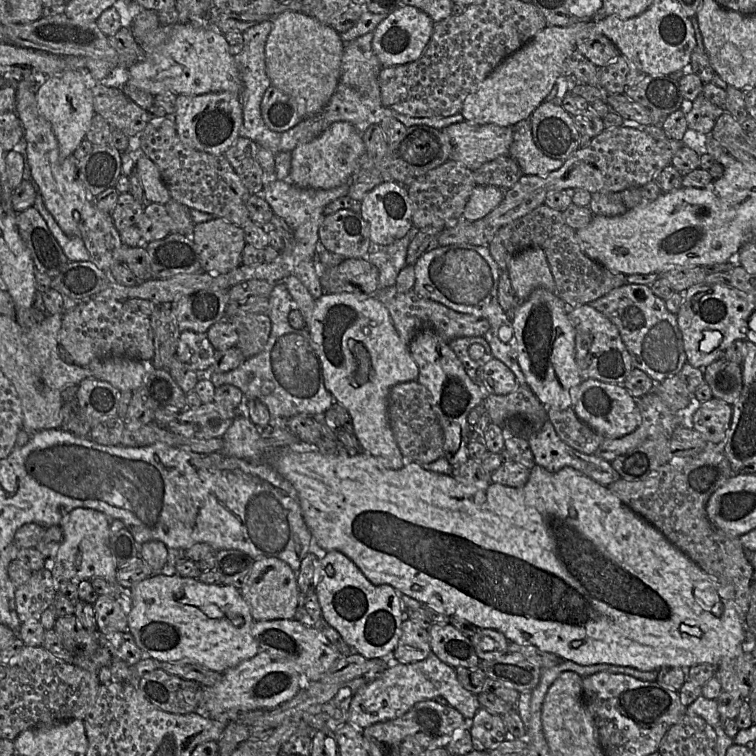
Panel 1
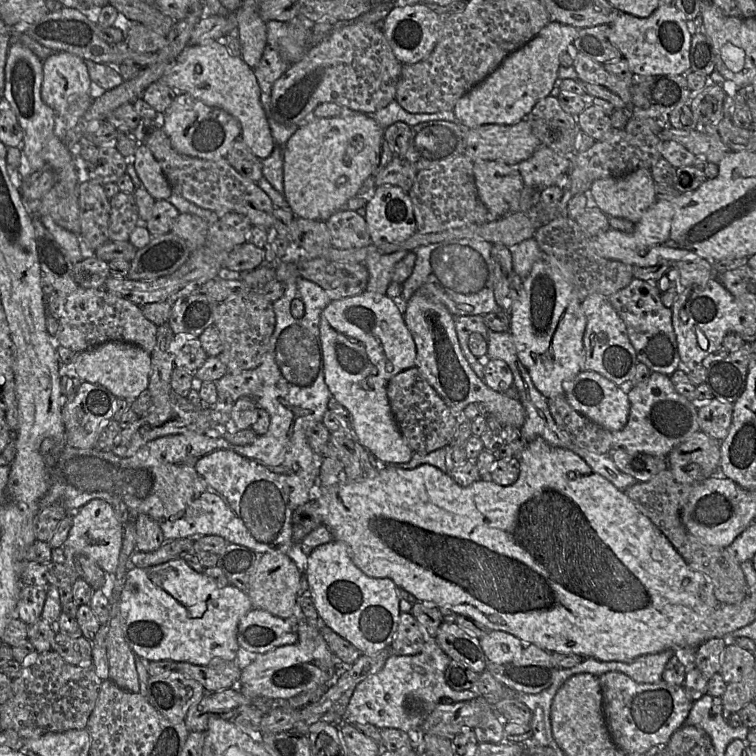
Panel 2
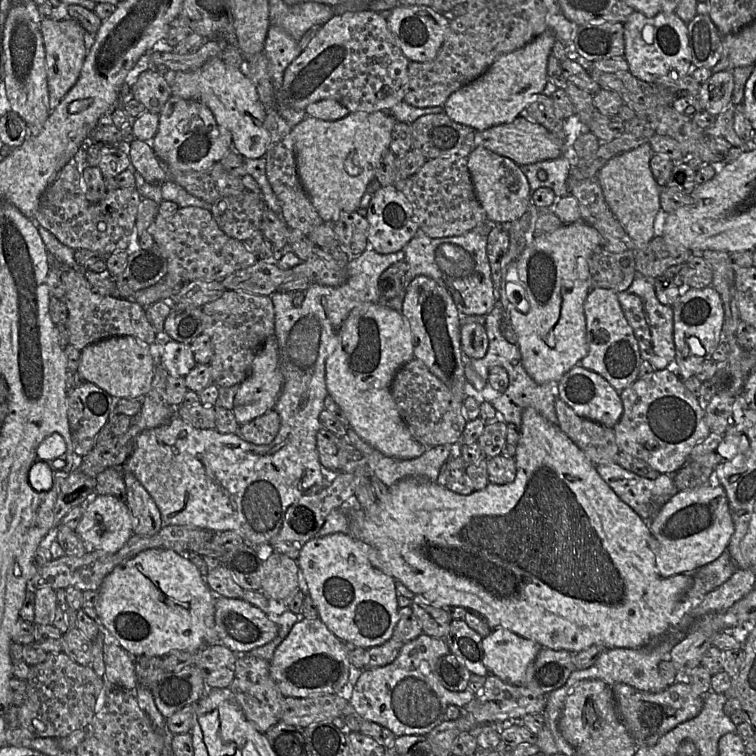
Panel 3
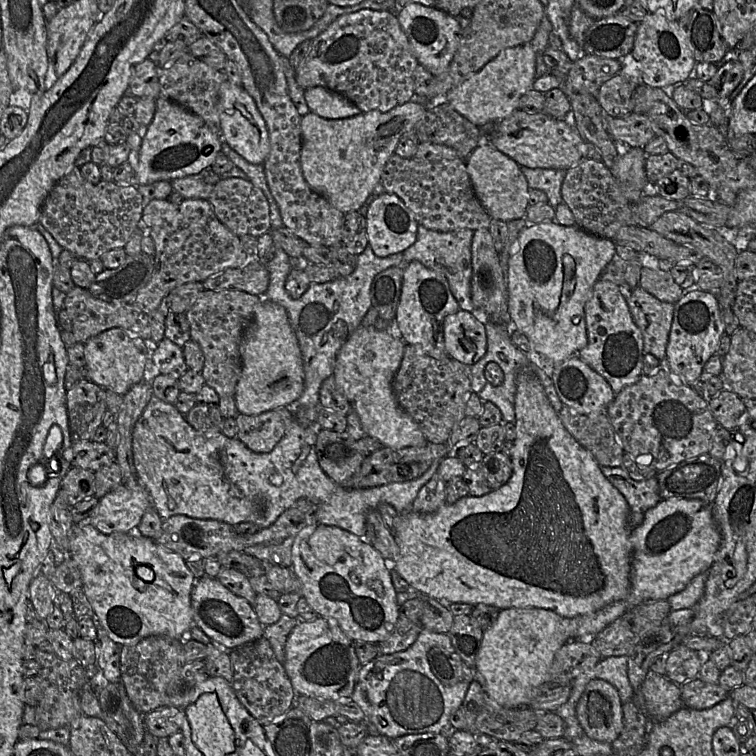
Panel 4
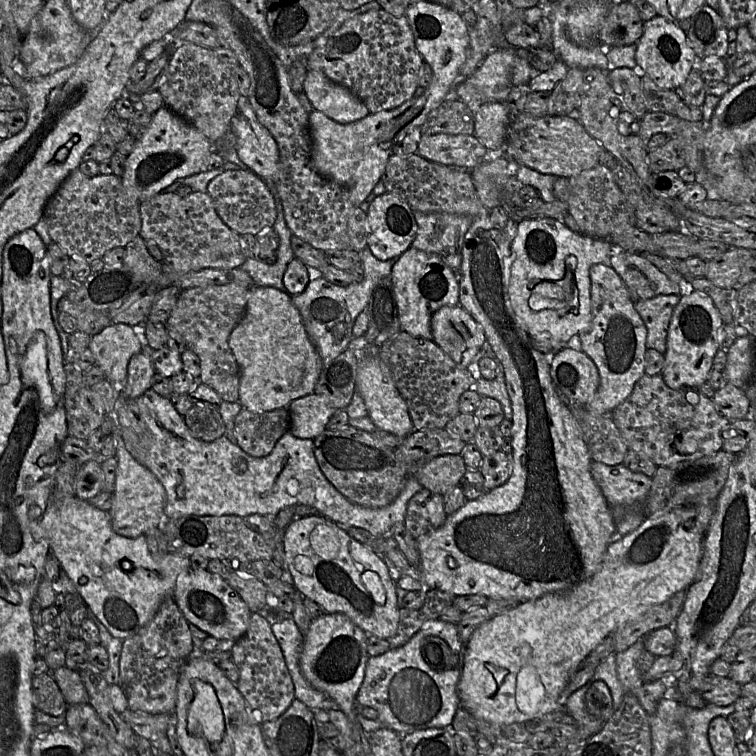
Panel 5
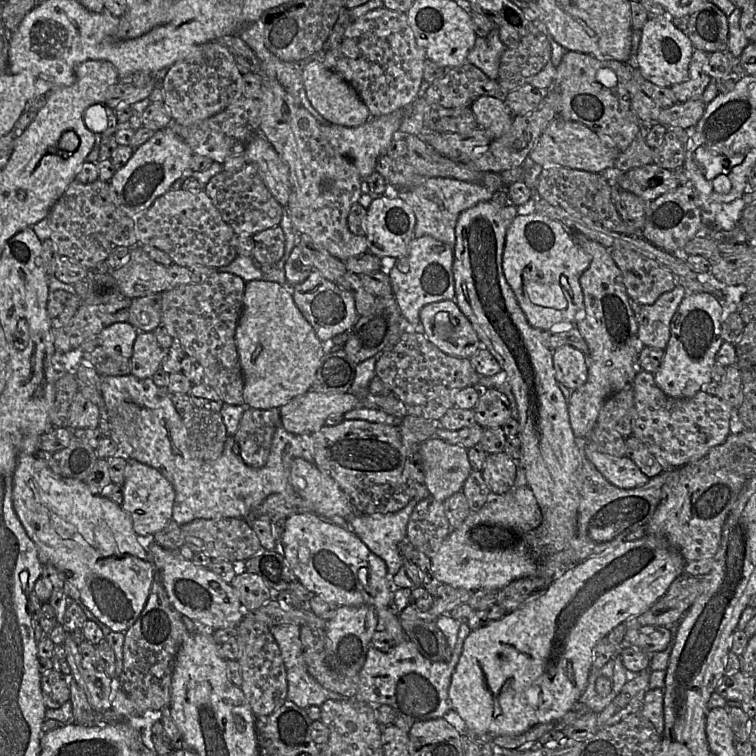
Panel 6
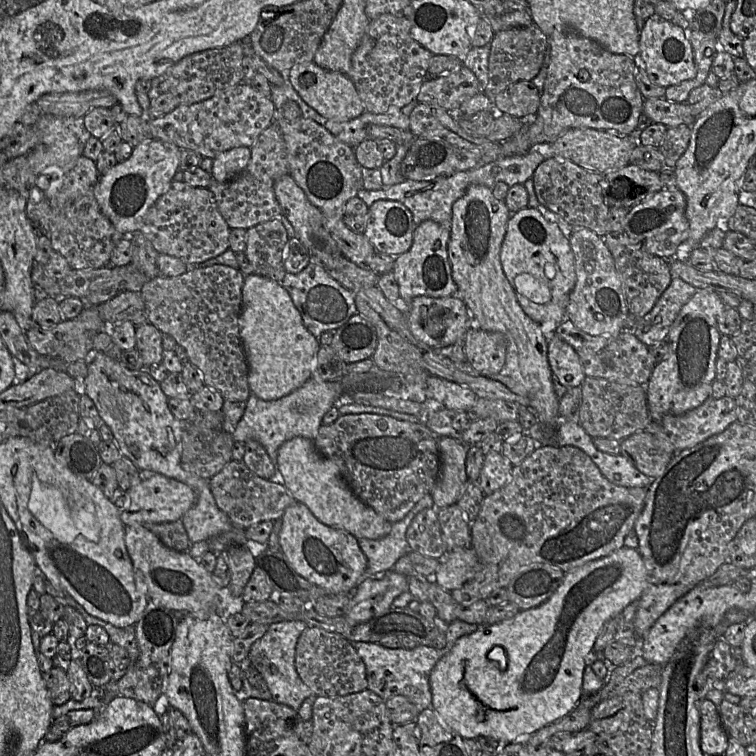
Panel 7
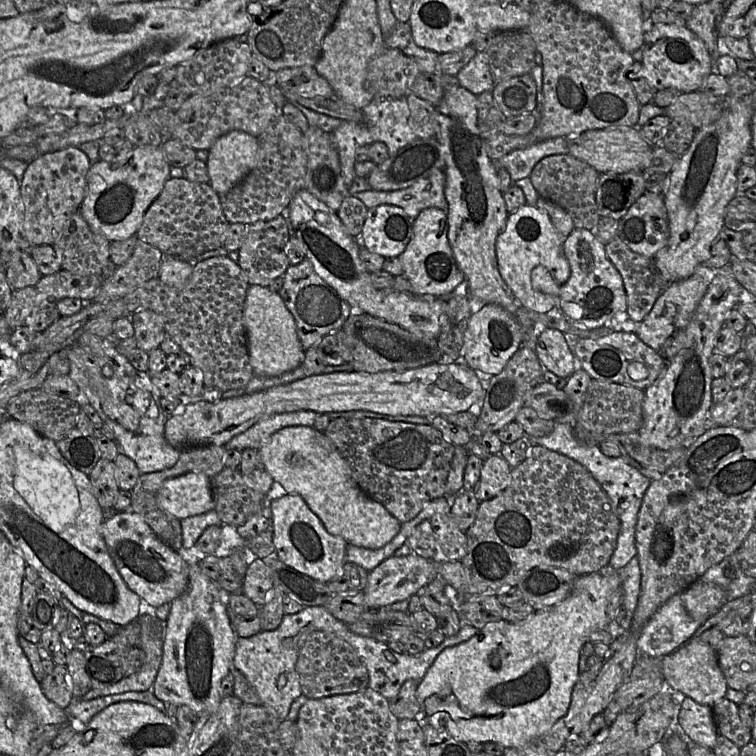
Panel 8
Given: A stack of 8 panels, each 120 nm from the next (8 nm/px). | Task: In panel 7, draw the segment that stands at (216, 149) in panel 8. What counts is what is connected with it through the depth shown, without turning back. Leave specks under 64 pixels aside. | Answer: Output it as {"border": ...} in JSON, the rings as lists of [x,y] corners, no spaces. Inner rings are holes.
{"border":[[[237,147],[219,153],[213,159],[212,179],[219,183],[229,182],[238,176],[248,165],[251,148]]]}

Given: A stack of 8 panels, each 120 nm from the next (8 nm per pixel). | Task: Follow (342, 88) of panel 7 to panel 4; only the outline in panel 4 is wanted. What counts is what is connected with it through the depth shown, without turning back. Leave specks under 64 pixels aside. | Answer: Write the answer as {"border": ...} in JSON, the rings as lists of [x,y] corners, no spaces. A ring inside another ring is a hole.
{"border":[[[322,86],[306,89],[304,96],[310,111],[325,119],[344,119],[362,113],[346,97]]]}

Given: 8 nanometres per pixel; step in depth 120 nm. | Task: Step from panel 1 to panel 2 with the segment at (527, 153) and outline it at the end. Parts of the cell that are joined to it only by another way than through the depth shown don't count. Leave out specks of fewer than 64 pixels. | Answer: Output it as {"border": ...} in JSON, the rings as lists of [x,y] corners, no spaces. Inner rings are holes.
{"border":[[[540,145],[532,156],[517,165],[524,185],[543,190],[549,186],[567,186],[567,173],[571,167],[571,157],[563,156],[551,148]]]}

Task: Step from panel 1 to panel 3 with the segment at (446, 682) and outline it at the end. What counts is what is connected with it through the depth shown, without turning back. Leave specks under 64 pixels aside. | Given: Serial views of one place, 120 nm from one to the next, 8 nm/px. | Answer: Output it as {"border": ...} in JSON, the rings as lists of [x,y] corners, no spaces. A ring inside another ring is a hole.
{"border":[[[421,633],[403,645],[396,659],[385,666],[356,672],[346,694],[353,713],[362,720],[377,723],[400,736],[426,736],[445,721],[449,705],[466,706],[476,695],[466,689],[452,692],[446,689],[436,671],[437,660],[451,653],[445,640]]]}

